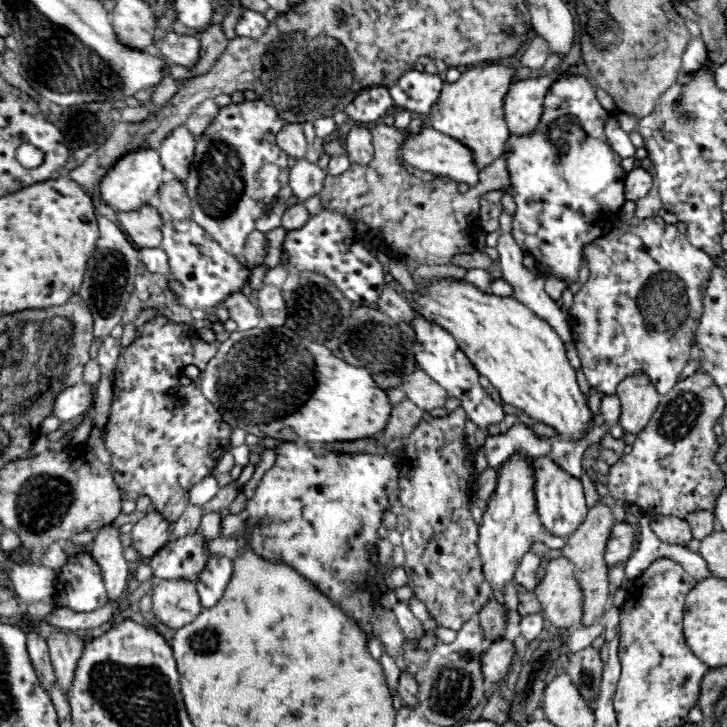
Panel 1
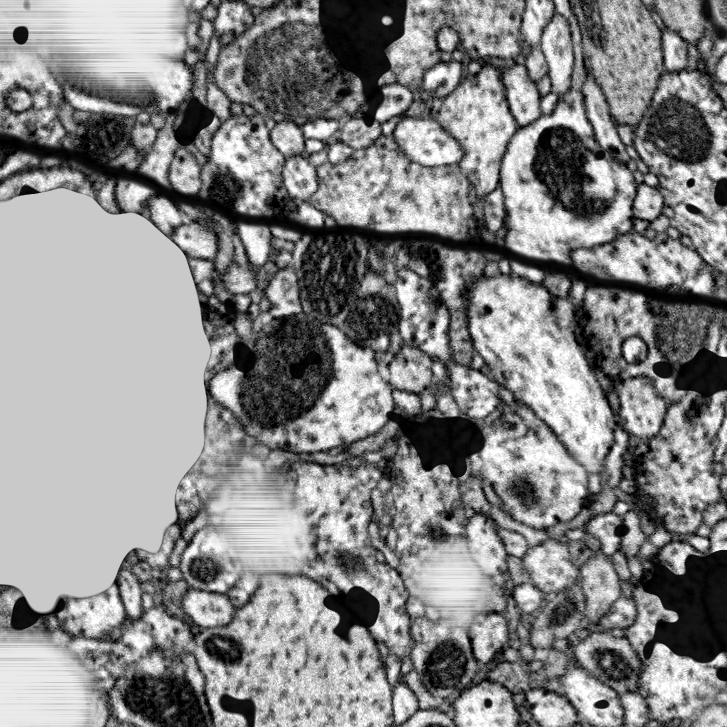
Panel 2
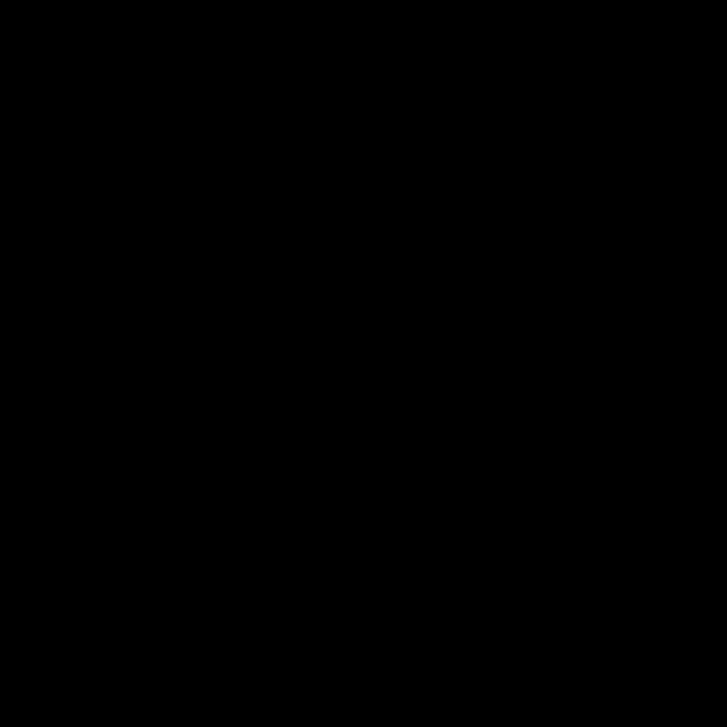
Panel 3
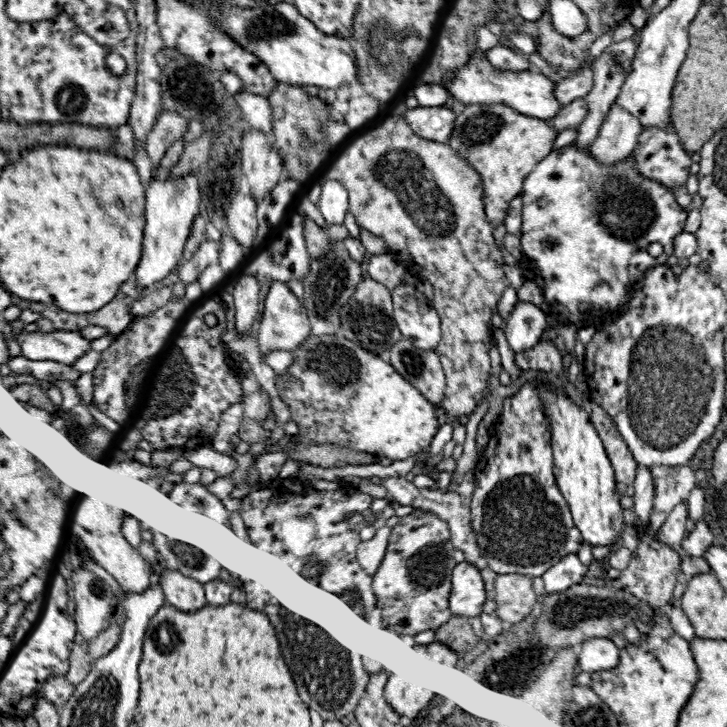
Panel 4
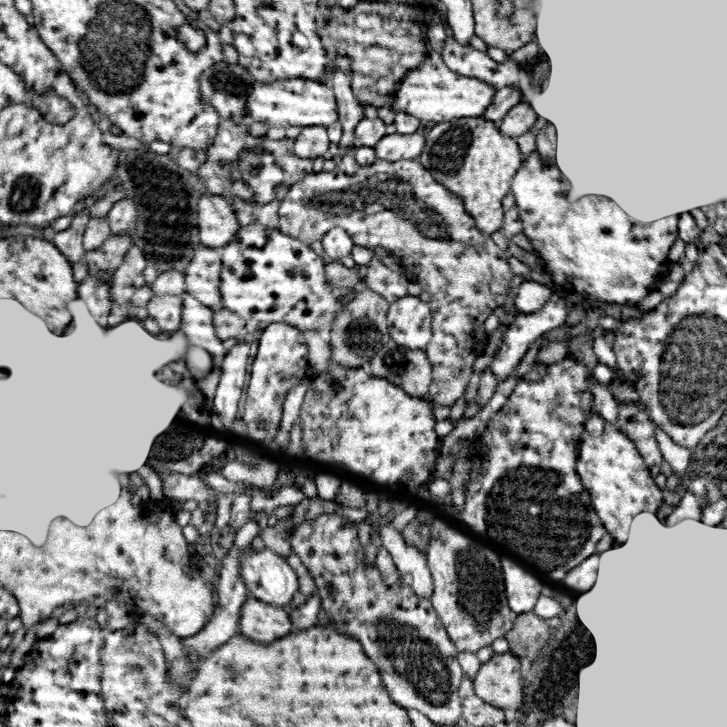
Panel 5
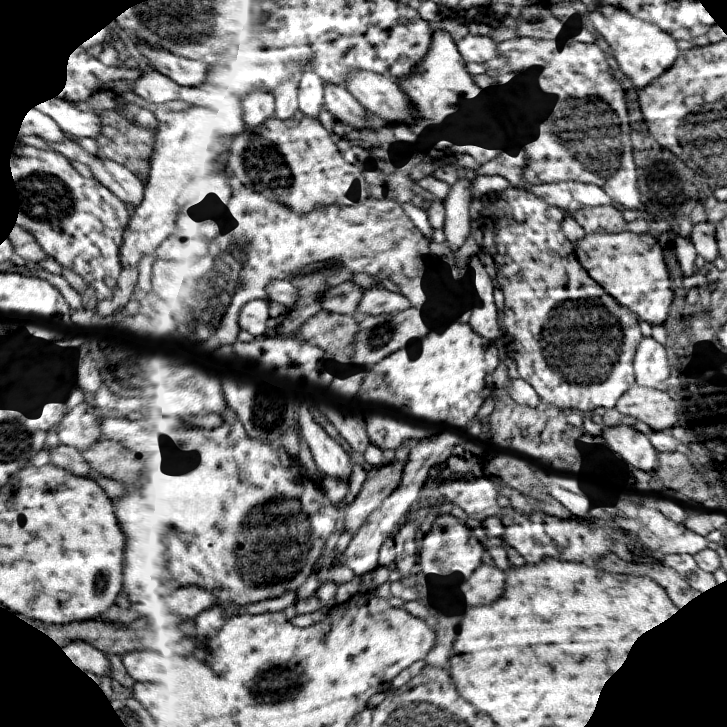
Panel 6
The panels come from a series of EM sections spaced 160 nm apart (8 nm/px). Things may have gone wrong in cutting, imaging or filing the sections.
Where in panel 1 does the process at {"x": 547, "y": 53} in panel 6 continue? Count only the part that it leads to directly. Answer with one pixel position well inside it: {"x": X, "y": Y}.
{"x": 644, "y": 286}

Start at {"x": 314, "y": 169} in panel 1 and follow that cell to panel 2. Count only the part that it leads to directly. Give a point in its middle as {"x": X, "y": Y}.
{"x": 299, "y": 177}

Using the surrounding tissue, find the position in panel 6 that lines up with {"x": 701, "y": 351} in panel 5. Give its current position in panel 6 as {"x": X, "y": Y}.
{"x": 563, "y": 119}

